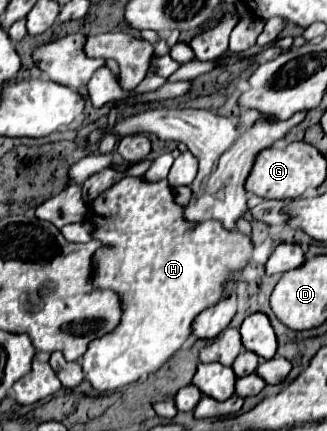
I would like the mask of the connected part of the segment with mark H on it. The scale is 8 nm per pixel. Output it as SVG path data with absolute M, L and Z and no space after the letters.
M125 177L125 179L121 179L119 183L115 183L111 189L107 189L103 195L99 195L95 201L91 201L91 219L89 219L89 221L91 221L91 225L93 225L93 239L99 239L99 241L111 245L111 247L103 247L103 249L99 249L99 251L95 253L95 273L93 273L95 277L93 277L93 283L95 283L97 287L101 287L101 289L111 289L111 291L115 291L115 293L121 297L121 301L123 301L123 321L121 321L121 325L119 325L115 331L111 331L109 335L103 335L103 337L91 341L87 353L85 353L85 355L81 357L81 361L79 361L79 365L81 365L83 373L85 373L85 379L93 385L93 389L95 389L97 393L117 391L117 389L121 389L121 387L125 387L125 385L129 385L129 383L135 383L135 381L141 379L143 375L155 373L167 359L171 359L173 353L179 351L179 347L181 347L181 345L187 341L187 337L191 335L191 323L193 323L193 319L195 319L203 309L207 309L207 307L211 307L211 305L215 305L215 303L219 301L219 297L223 295L223 281L227 281L229 273L231 273L231 271L237 271L237 269L243 269L243 267L247 265L249 257L251 257L253 245L251 245L251 239L247 239L243 233L239 233L239 231L225 231L225 229L221 227L219 221L205 221L205 223L199 223L199 225L187 223L187 221L183 221L183 215L181 215L181 213L183 213L183 207L177 205L177 203L173 201L171 187L169 187L167 181L149 183L149 181L143 181L141 177Z

